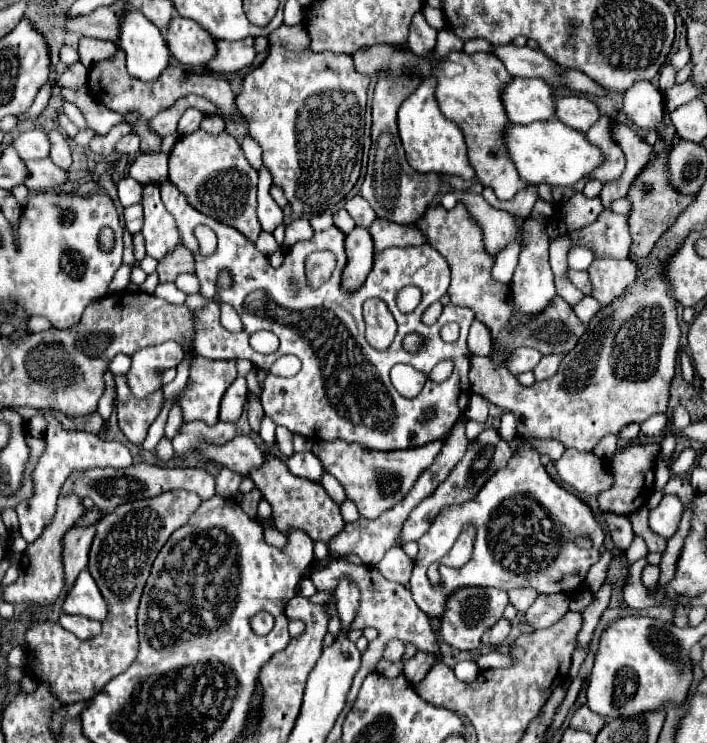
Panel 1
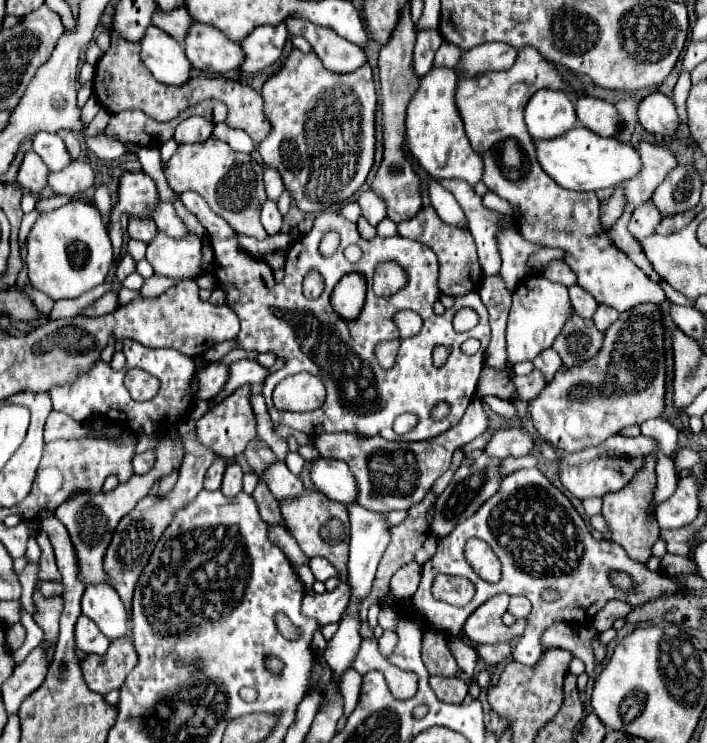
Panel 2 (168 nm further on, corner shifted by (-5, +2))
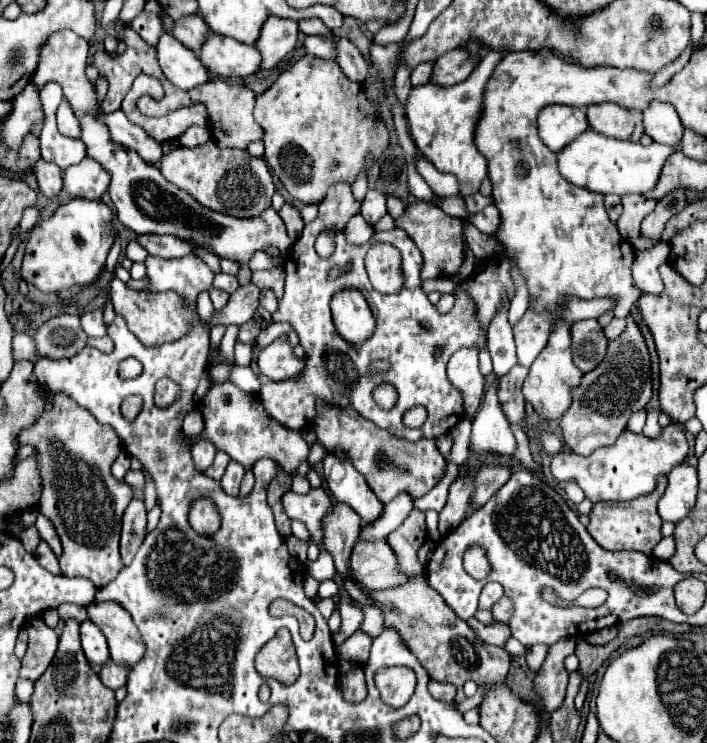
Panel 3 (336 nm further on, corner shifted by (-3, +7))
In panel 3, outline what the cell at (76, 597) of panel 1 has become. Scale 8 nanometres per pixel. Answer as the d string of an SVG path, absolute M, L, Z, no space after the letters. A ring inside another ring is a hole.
M94 602L86 610L90 620L106 636L110 646L110 658L120 666L134 668L144 658L146 646L130 614L126 614L122 606L114 606L114 602Z

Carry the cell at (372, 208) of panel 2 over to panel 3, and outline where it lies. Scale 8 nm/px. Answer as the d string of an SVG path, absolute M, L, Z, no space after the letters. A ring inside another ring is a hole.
M368 190L366 198L362 200L360 214L370 226L374 226L386 214L386 196L378 190Z

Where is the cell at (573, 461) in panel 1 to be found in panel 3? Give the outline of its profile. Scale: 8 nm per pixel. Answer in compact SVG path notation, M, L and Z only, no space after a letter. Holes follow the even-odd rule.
M668 424L658 438L646 438L644 434L634 434L624 430L616 444L600 448L590 456L578 456L574 452L560 452L552 458L552 474L560 482L574 480L586 494L590 502L618 502L632 500L642 494L650 494L656 488L656 480L666 476L674 464L684 462L688 456L688 440L678 424Z

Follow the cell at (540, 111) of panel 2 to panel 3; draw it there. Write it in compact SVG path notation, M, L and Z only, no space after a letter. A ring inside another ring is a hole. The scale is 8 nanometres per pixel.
M546 106L538 116L540 138L552 152L562 150L588 128L590 124L586 116L586 108Z

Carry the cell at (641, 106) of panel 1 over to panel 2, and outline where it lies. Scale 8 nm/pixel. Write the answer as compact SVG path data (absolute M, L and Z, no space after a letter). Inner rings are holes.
M652 91L640 101L638 119L640 119L640 125L652 135L660 133L668 137L668 135L674 135L678 129L678 113L676 113L674 101L662 91Z

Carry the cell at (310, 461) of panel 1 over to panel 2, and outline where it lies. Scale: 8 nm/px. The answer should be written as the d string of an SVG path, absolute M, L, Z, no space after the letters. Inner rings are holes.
M318 457L310 463L310 479L328 499L340 503L356 501L354 475L344 461Z

